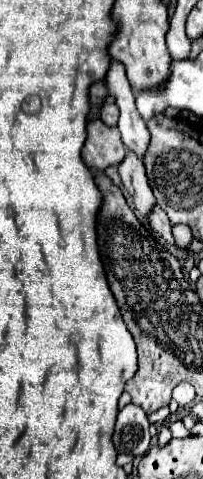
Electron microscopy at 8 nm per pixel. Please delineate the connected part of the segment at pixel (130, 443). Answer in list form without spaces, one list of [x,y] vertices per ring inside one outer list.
[[[125,405],[115,423],[113,445],[119,453],[129,457],[143,457],[149,451],[149,419],[147,413],[139,405]]]

